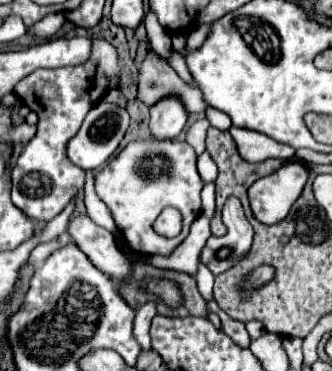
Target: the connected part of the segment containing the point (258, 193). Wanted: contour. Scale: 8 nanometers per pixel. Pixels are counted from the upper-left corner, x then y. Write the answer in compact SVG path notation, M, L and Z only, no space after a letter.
M287 162L273 174L257 180L249 188L249 198L255 198L255 218L266 225L281 222L301 196L307 178L309 172L303 164Z

